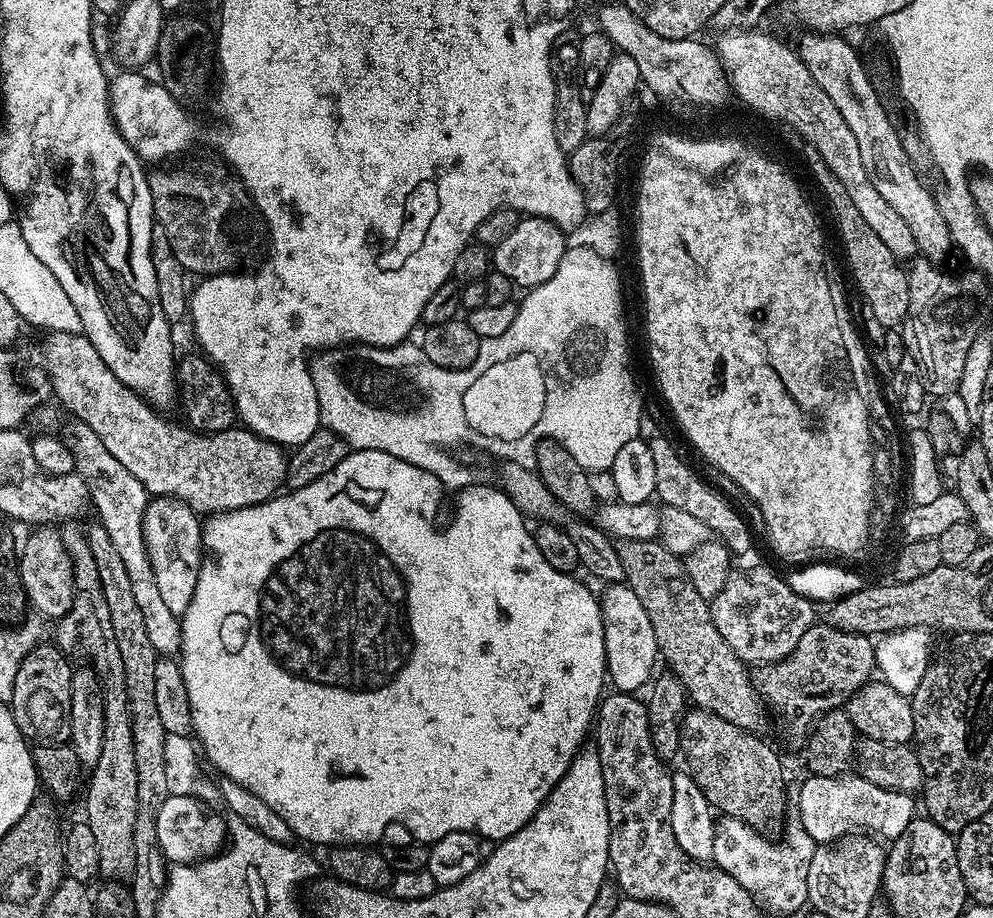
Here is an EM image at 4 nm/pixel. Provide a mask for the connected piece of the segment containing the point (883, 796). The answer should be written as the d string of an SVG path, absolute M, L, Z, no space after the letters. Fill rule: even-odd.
M856 774L853 784L832 784L832 777L819 780L816 775L809 775L812 784L799 785L800 821L799 827L816 840L817 845L847 837L855 828L865 828L887 842L896 842L908 832L910 822L917 815L916 804L906 792L879 788ZM840 836L840 837L839 837Z

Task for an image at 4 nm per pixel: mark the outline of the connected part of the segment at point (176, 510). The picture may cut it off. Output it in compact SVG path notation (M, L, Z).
M157 496L149 499L141 522L145 552L149 558L151 579L156 579L160 600L172 614L183 613L192 597L192 584L184 579L195 573L202 559L202 524L195 512L181 500Z

